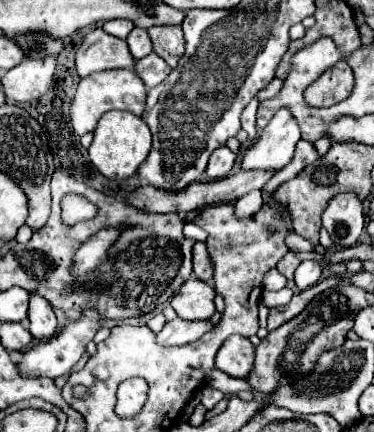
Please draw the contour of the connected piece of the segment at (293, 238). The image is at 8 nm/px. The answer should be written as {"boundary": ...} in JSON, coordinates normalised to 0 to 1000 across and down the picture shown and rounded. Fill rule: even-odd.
{"boundary":[[[773,530],[770,544],[765,549],[765,567],[775,579],[805,581],[805,583],[832,583],[845,581],[858,590],[869,588],[869,574],[861,567],[840,569],[832,560],[799,544],[786,535]]]}

